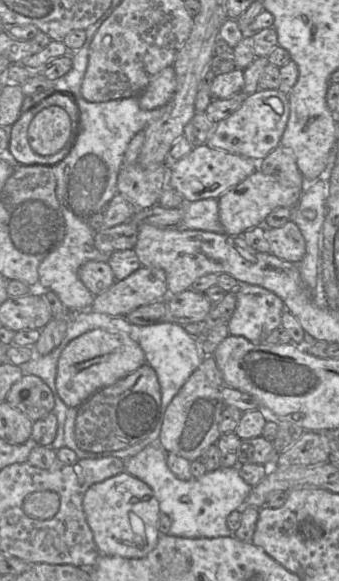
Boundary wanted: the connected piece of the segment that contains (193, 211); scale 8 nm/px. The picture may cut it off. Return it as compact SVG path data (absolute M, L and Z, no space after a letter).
M210 198L210 199L204 199L195 202L185 202L184 216L182 221L178 225L176 225L176 227L165 227L165 228L178 228L181 230L202 230L202 231L224 234L225 233L224 228L219 219L218 199Z

